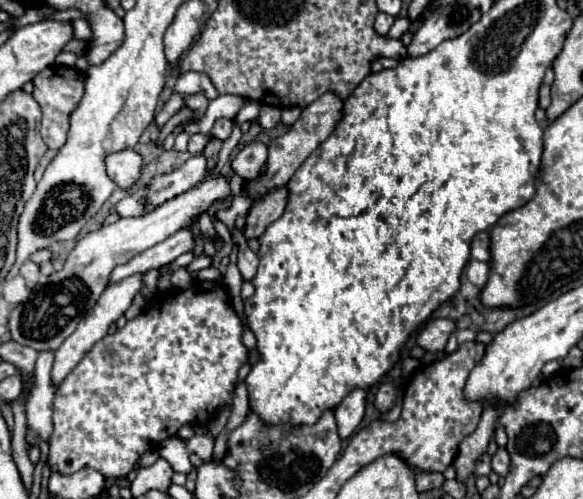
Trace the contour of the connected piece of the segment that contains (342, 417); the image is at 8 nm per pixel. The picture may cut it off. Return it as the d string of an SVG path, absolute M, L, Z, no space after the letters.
M358 387L358 389L350 391L340 401L340 405L334 409L338 433L340 433L342 439L350 437L354 433L354 429L360 425L360 421L364 417L364 397L366 397L366 391Z

